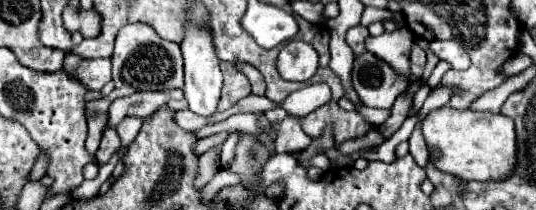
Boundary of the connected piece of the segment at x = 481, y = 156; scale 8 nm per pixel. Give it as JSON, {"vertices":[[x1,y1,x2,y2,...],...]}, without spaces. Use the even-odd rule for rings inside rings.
{"vertices":[[449,106,431,110,421,122,423,138,429,150,437,150,439,156,431,156,429,162,445,172,459,176,461,180,497,180,509,176,515,166,515,128,513,120,493,112,455,110]]}

